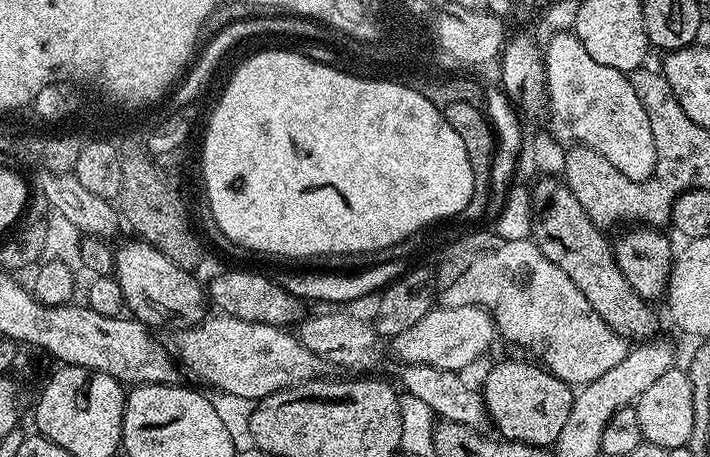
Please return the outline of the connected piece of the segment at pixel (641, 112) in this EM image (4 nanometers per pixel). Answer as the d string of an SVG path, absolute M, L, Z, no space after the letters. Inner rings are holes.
M572 30L558 33L547 41L544 66L547 76L547 107L551 115L556 115L568 127L569 134L576 139L573 141L594 150L594 154L602 154L602 158L606 158L614 170L626 174L626 178L634 182L649 180L656 169L654 130L650 130L646 106L642 106L642 98L638 98L631 79L610 66L602 66L602 62L594 62L594 58L590 58L590 53L586 51L586 46L582 46Z

